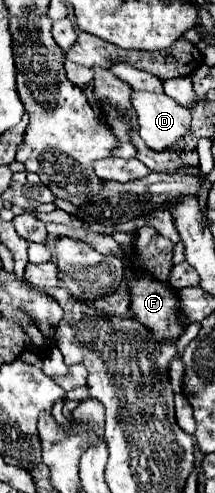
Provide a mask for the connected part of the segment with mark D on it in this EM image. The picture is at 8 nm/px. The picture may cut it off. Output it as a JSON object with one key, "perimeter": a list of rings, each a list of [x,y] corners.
{"perimeter":[[[131,92],[131,104],[137,112],[139,134],[147,146],[161,152],[171,142],[179,142],[191,122],[191,114],[187,108],[179,106],[165,92]]]}

